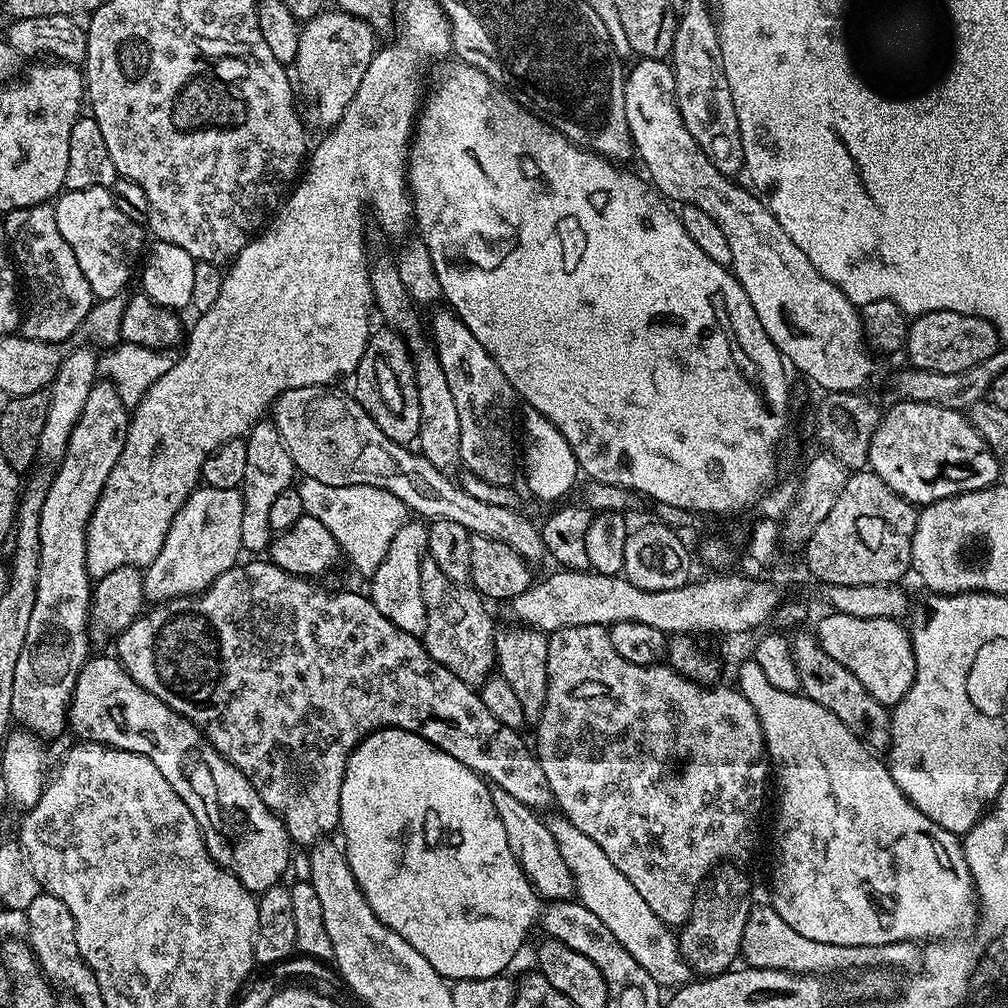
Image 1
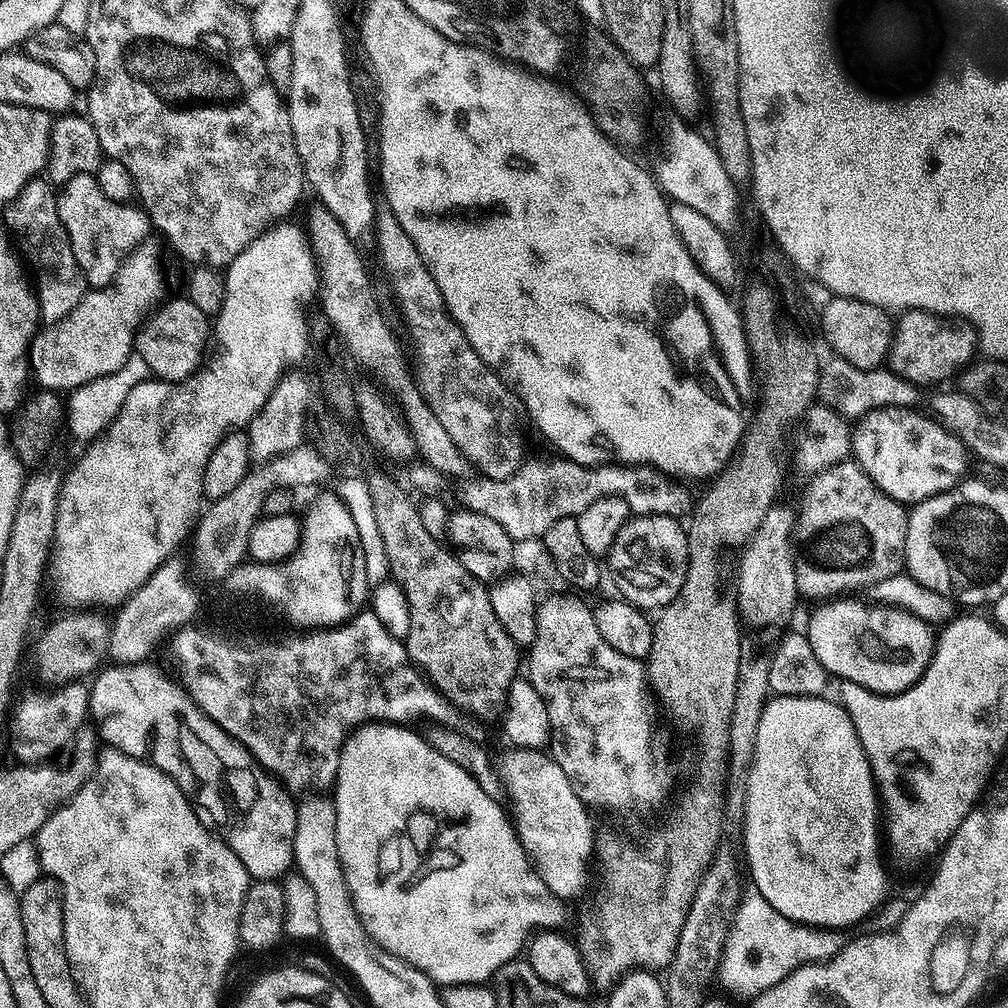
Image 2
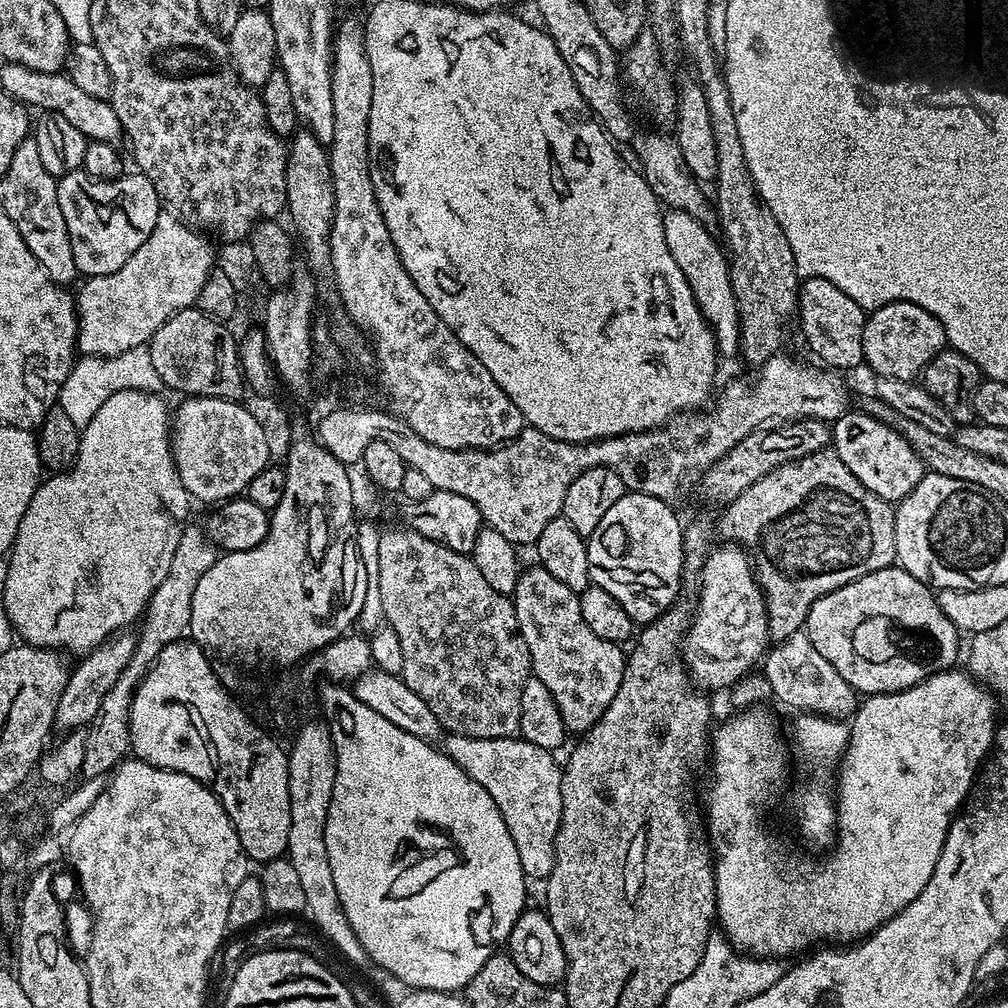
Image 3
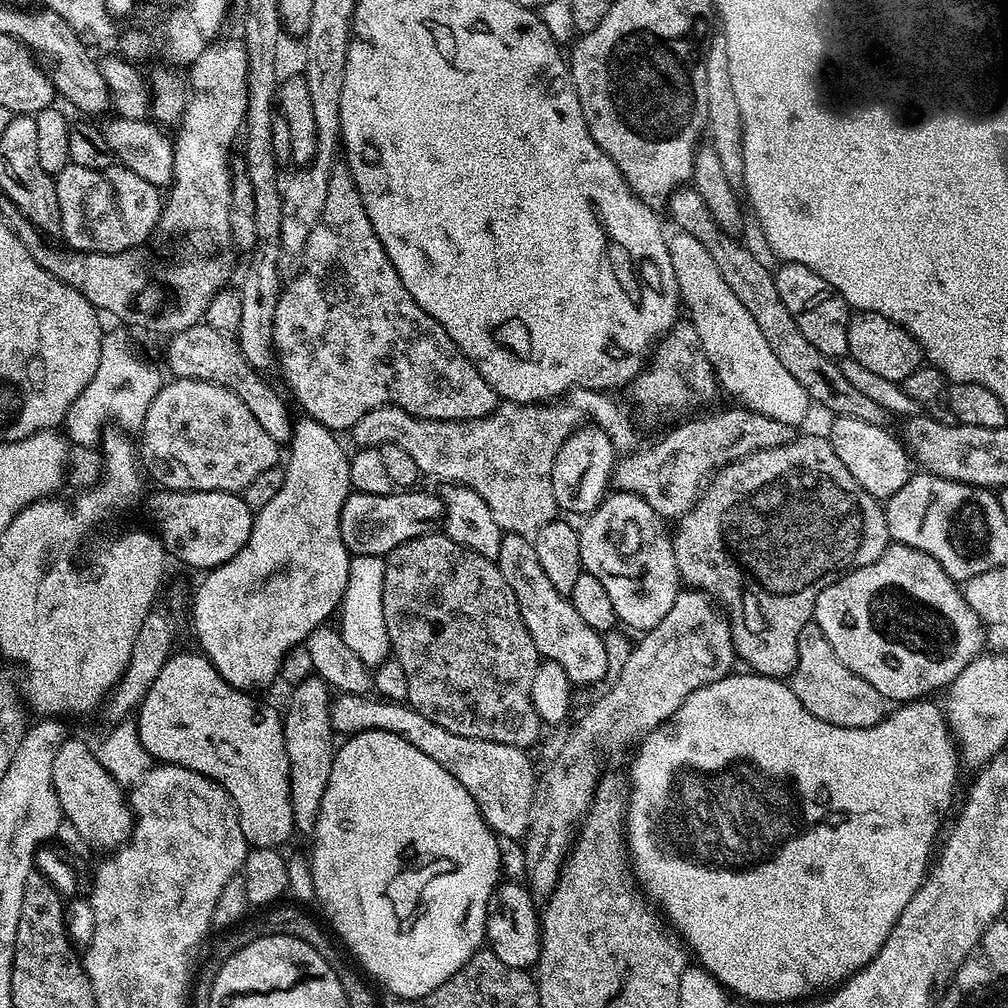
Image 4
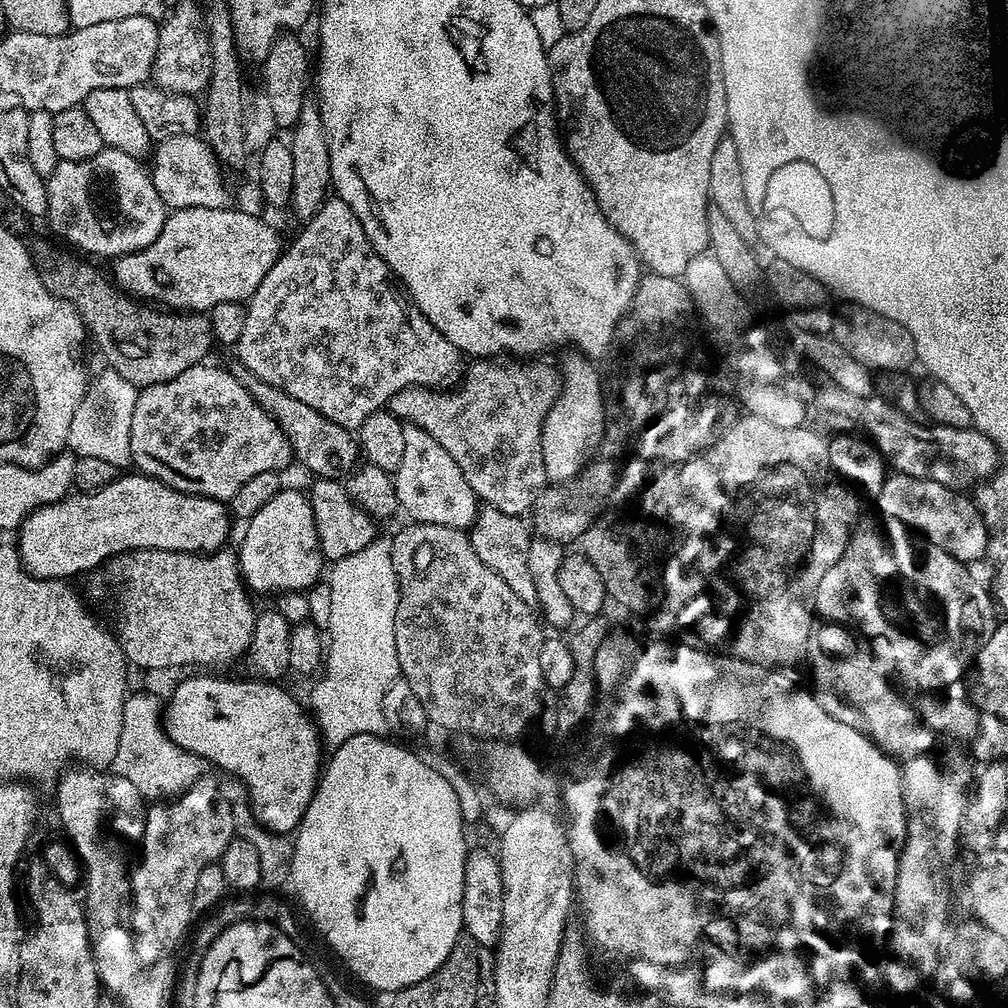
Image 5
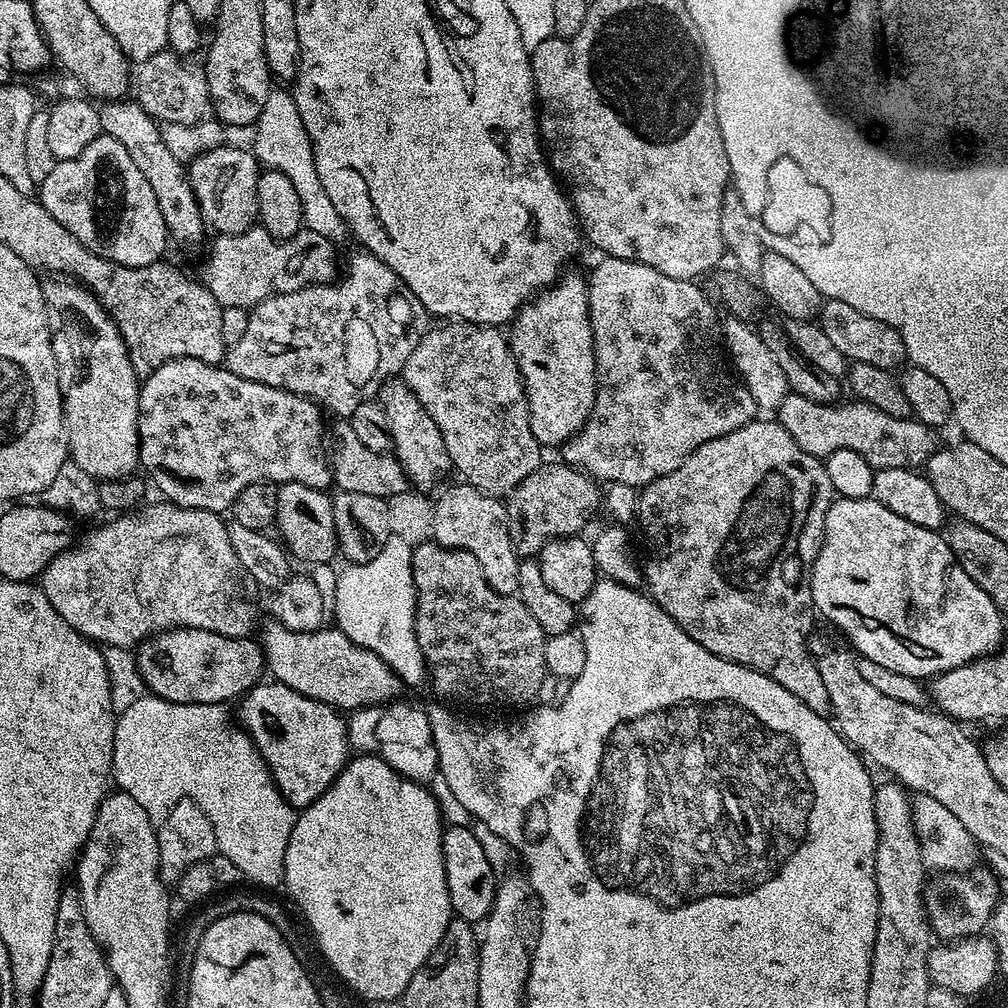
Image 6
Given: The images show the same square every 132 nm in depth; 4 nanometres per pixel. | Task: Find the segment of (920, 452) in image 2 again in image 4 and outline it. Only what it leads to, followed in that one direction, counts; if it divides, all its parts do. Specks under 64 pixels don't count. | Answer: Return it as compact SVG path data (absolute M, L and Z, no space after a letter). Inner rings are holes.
M837 416L826 431L826 439L834 446L834 454L842 458L842 466L854 474L854 482L866 490L866 494L875 500L886 502L902 486L906 486L910 475L910 457L907 448L899 439L891 436L891 431L882 426L874 426L870 422L858 422L858 418Z

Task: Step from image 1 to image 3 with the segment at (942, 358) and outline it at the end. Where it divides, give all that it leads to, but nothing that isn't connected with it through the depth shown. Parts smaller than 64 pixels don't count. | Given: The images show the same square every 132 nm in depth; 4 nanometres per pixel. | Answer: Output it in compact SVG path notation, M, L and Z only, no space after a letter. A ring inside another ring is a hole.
M895 300L881 308L871 309L867 313L862 330L862 354L864 364L872 367L876 376L915 381L923 373L927 364L938 353L945 351L945 348L946 341L942 322L938 322L938 318L934 318L934 314L930 314L930 310L922 310L922 306L918 306L914 302Z

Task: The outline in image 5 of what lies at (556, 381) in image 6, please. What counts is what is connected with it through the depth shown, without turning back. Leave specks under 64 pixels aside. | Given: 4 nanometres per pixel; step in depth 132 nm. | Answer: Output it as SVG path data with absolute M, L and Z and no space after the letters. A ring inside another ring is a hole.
M568 350L558 363L560 393L546 414L542 426L542 466L552 484L564 484L592 463L604 443L606 415L606 388L600 385L600 376L591 359L579 350Z

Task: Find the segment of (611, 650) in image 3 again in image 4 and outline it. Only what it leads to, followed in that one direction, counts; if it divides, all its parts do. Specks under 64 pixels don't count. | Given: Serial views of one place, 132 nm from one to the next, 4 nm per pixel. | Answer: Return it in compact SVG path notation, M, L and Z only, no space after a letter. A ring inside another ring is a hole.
M513 532L505 534L495 562L502 578L506 578L506 586L514 590L522 622L526 622L526 630L530 630L530 638L534 638L534 646L540 651L541 657L558 662L558 666L566 670L566 678L570 678L574 686L598 683L608 672L605 637L586 626L578 610L574 610L571 599L550 583L550 577L538 562L538 554L534 554L532 540Z

